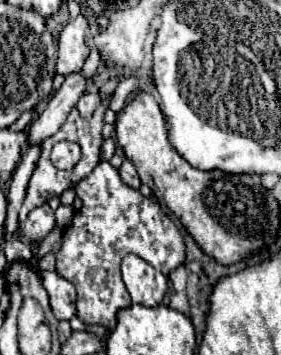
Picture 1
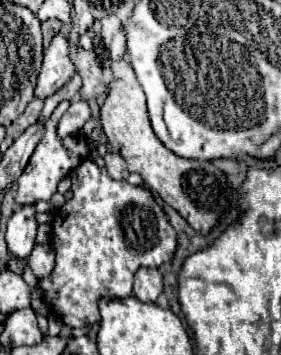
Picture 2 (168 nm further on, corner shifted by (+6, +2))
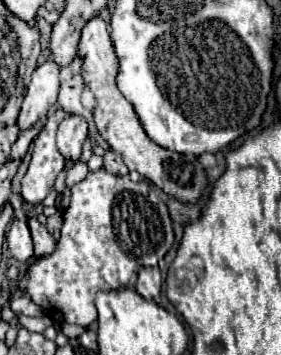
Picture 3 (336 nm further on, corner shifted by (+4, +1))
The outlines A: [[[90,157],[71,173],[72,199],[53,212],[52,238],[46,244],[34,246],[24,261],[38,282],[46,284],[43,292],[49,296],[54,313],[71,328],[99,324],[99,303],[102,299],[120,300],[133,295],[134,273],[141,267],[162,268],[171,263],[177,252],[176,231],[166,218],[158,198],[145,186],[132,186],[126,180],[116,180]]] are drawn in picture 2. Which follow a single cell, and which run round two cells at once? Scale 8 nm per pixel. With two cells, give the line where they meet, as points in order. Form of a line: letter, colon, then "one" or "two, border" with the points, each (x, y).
A: two, border (49, 243), (54, 253), (54, 264), (51, 272), (43, 280)

